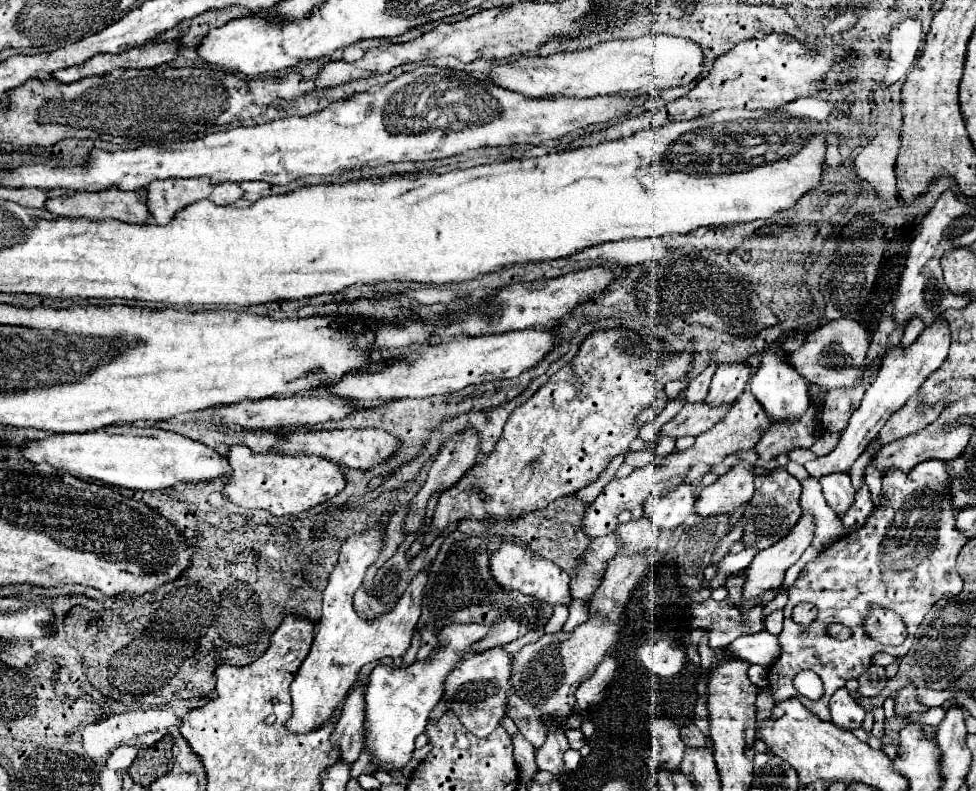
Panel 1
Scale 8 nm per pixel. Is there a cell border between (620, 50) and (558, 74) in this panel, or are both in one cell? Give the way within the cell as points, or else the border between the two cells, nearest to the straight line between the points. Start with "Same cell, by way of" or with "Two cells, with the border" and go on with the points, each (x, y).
Same cell, by way of (591, 59)

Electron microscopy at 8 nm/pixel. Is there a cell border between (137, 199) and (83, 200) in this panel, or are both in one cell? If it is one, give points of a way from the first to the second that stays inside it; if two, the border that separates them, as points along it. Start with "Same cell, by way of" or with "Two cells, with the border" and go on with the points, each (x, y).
Same cell, by way of (93, 201)

